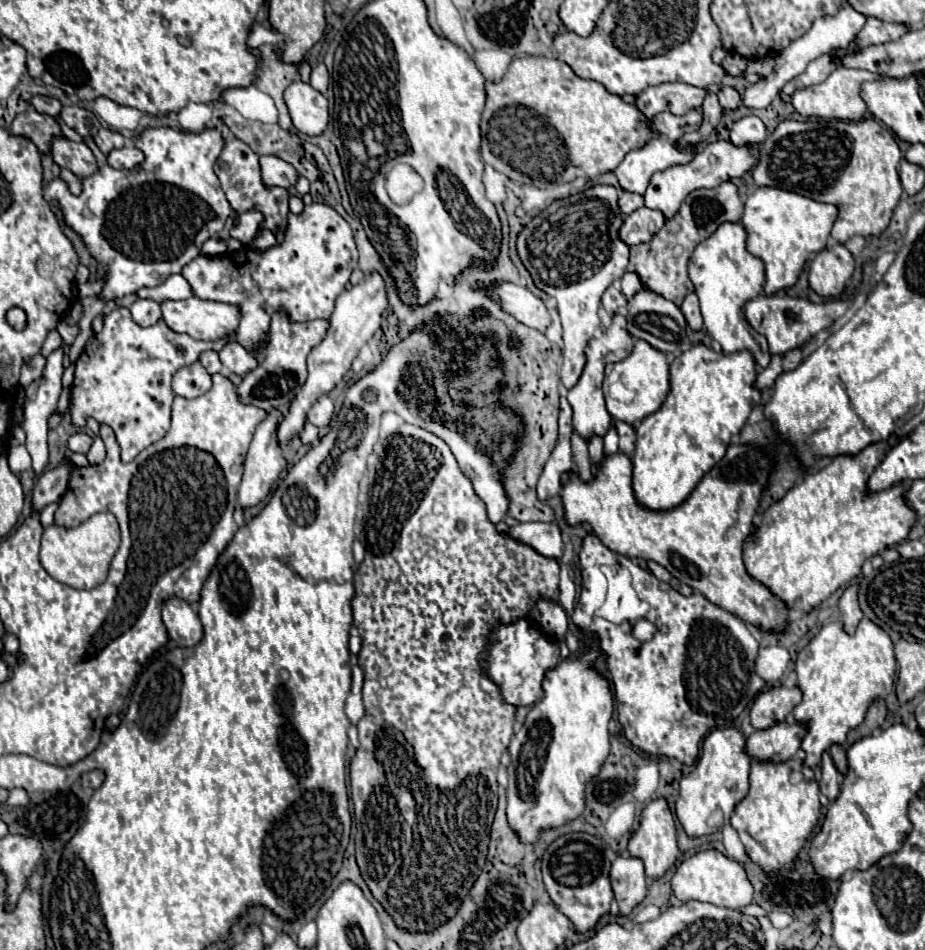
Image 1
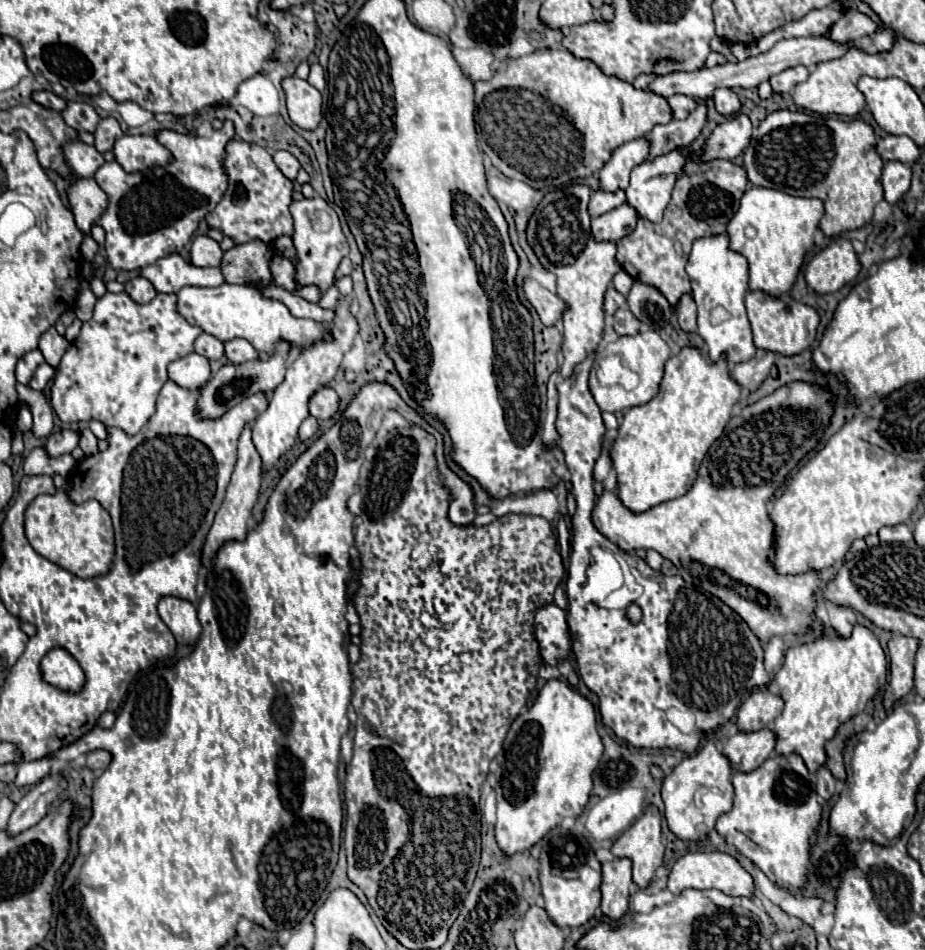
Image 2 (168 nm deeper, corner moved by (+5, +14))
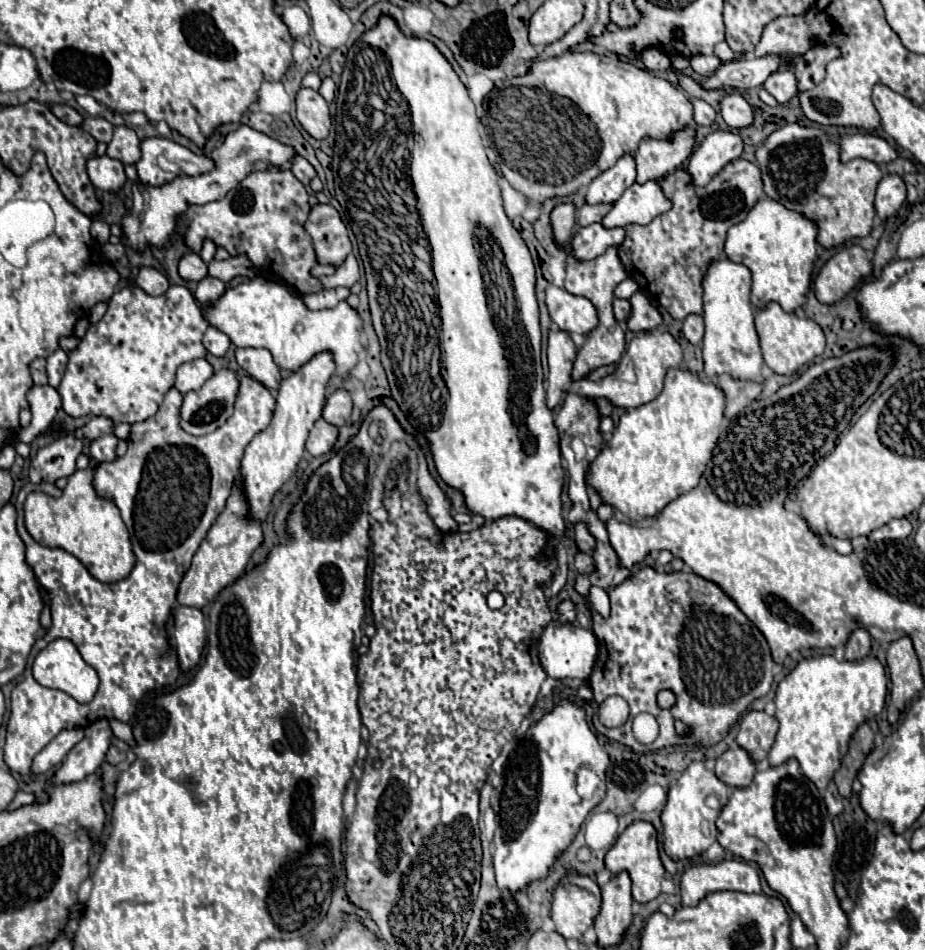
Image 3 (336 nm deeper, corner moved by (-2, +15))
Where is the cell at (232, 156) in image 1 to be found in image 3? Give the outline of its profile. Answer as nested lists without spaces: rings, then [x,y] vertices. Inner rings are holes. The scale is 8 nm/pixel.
[[[271,168],[269,172],[251,172],[237,188],[227,192],[225,198],[205,206],[193,204],[183,212],[189,222],[183,244],[199,254],[203,240],[211,240],[215,246],[223,246],[231,256],[245,254],[253,268],[257,268],[257,276],[279,280],[295,294],[307,296],[323,290],[319,278],[311,274],[317,256],[313,240],[305,232],[309,210],[309,194],[291,170],[279,172]]]

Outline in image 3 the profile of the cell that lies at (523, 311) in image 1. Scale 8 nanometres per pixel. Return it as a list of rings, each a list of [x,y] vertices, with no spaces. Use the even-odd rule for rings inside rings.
[[[547,288],[547,308],[551,320],[565,332],[577,332],[587,336],[599,322],[597,310],[591,300],[583,296],[573,296],[563,288]]]

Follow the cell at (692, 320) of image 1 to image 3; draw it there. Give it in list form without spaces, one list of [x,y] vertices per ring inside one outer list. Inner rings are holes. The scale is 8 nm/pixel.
[[[691,314],[683,320],[683,334],[691,344],[699,344],[703,340],[703,318]]]

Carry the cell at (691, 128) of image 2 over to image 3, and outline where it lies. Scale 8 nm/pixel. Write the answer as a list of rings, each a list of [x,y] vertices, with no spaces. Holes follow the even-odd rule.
[[[691,128],[673,134],[673,140],[653,140],[645,138],[639,144],[635,154],[637,164],[637,184],[645,184],[647,180],[661,180],[663,176],[681,168],[693,150]]]

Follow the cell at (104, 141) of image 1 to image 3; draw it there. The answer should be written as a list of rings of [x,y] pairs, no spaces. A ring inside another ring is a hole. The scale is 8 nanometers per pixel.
[[[117,126],[113,140],[107,146],[107,156],[115,158],[123,164],[137,164],[139,156],[141,156],[139,144],[141,144],[141,140],[137,138],[137,134],[131,128]]]

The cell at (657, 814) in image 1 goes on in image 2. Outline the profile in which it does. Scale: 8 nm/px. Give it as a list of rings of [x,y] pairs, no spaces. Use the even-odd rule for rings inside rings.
[[[648,807],[644,815],[614,841],[612,853],[616,857],[632,859],[632,879],[638,887],[646,887],[664,859],[660,811],[656,807]]]

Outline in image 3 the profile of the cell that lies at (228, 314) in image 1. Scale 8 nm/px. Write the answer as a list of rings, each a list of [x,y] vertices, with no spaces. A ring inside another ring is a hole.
[[[253,278],[235,288],[227,288],[211,308],[203,310],[203,314],[209,324],[225,332],[237,348],[267,348],[277,366],[289,372],[299,370],[315,354],[331,352],[335,360],[335,376],[347,380],[363,350],[359,338],[363,320],[345,300],[335,308],[309,310],[301,296],[293,294],[285,284],[267,278]]]

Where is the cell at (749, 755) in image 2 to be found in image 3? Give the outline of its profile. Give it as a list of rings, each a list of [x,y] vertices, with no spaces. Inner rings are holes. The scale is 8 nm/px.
[[[731,748],[723,752],[715,762],[715,776],[731,788],[747,788],[755,774],[755,762],[743,748]]]

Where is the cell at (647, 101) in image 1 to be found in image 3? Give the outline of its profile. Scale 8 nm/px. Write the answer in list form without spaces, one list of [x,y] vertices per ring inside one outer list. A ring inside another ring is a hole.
[[[763,56],[763,58],[737,58],[731,62],[721,64],[721,68],[711,76],[703,80],[703,88],[713,90],[713,88],[737,88],[737,90],[747,90],[761,86],[769,74],[777,70],[781,62],[787,62],[787,58],[777,58],[777,56]]]

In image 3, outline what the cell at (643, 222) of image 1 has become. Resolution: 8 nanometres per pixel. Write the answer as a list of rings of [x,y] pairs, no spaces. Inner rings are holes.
[[[591,224],[587,228],[577,230],[571,240],[571,254],[575,260],[593,260],[601,256],[607,248],[619,246],[623,242],[625,230],[623,228],[603,228],[601,224]]]

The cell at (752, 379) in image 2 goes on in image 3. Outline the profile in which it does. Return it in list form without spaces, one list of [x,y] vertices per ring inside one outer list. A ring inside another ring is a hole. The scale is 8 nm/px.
[[[723,374],[723,376],[717,376],[715,384],[723,390],[725,394],[725,416],[727,418],[733,418],[735,414],[739,414],[743,408],[747,408],[747,404],[751,404],[763,390],[763,384],[757,384],[757,382],[745,382],[745,380],[739,380],[735,382],[731,376]]]

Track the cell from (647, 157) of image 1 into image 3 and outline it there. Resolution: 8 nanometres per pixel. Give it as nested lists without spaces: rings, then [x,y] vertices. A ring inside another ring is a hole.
[[[625,154],[615,166],[601,172],[585,192],[587,204],[611,204],[635,182],[635,160]]]

